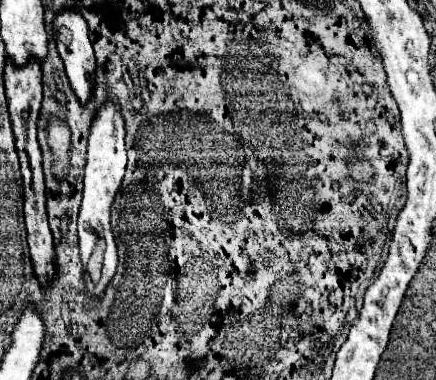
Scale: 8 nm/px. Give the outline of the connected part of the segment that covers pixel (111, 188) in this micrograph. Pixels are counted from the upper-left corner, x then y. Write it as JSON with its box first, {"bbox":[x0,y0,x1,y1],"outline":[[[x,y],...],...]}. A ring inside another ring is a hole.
{"bbox":[78,102,126,296],"outline":[[[108,102],[104,108],[96,112],[96,118],[92,120],[90,136],[88,136],[88,158],[86,158],[86,168],[84,168],[84,198],[80,206],[80,216],[78,216],[78,236],[80,236],[80,256],[86,266],[92,250],[96,248],[96,242],[102,240],[104,246],[104,262],[102,262],[102,272],[100,278],[94,282],[88,272],[86,272],[86,288],[90,294],[100,296],[104,292],[104,286],[112,280],[112,274],[116,272],[116,244],[110,228],[110,206],[112,200],[120,188],[120,182],[124,178],[126,170],[126,148],[124,148],[124,120],[120,110],[116,110],[114,102]]]}

